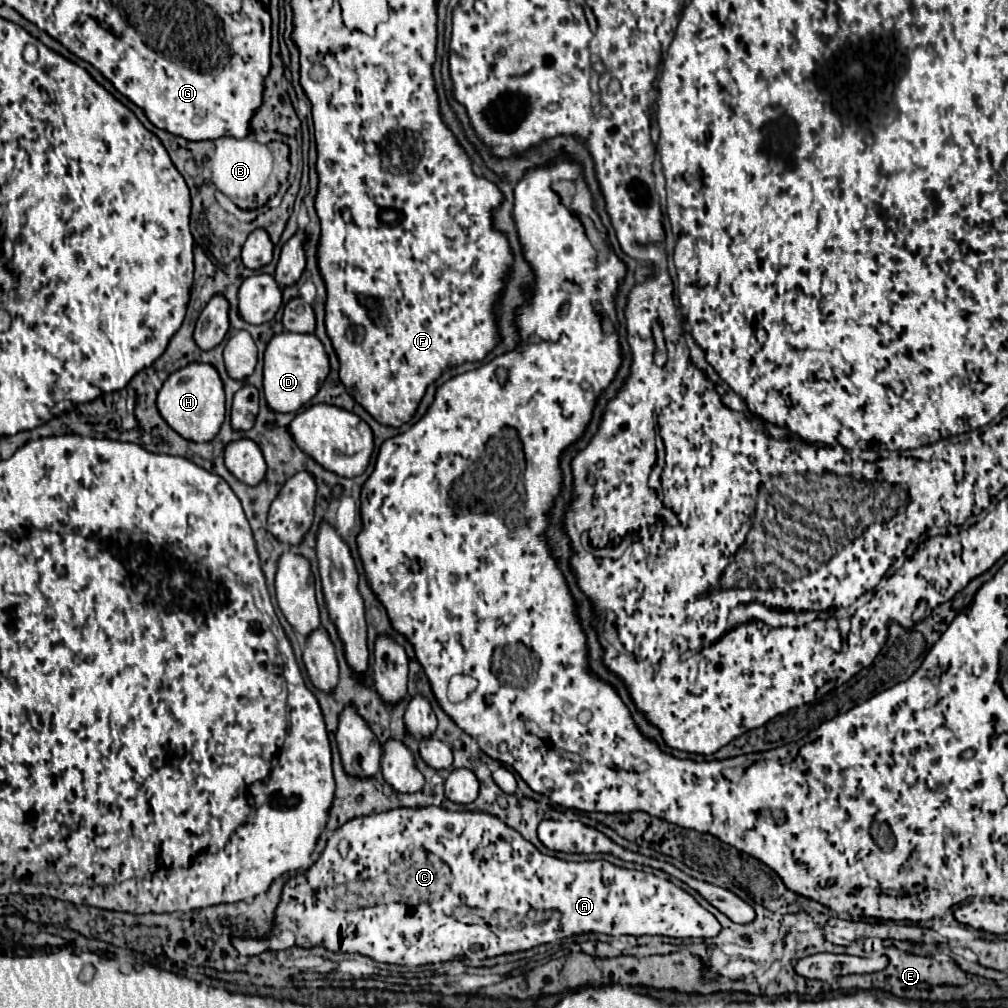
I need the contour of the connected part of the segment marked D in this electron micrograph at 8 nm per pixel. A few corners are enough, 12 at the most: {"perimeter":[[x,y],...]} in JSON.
{"perimeter":[[276,334],[264,354],[264,396],[296,412],[330,360],[316,334]]}

